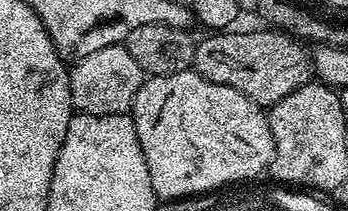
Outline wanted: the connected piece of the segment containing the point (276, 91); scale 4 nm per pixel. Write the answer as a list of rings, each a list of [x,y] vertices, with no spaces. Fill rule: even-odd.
[[[282,29],[239,30],[211,33],[206,36],[208,39],[200,38],[196,42],[193,69],[198,75],[217,85],[229,85],[245,93],[245,97],[264,109],[270,109],[277,101],[281,101],[281,97],[289,97],[289,93],[312,82],[312,52],[306,51],[296,36]]]

